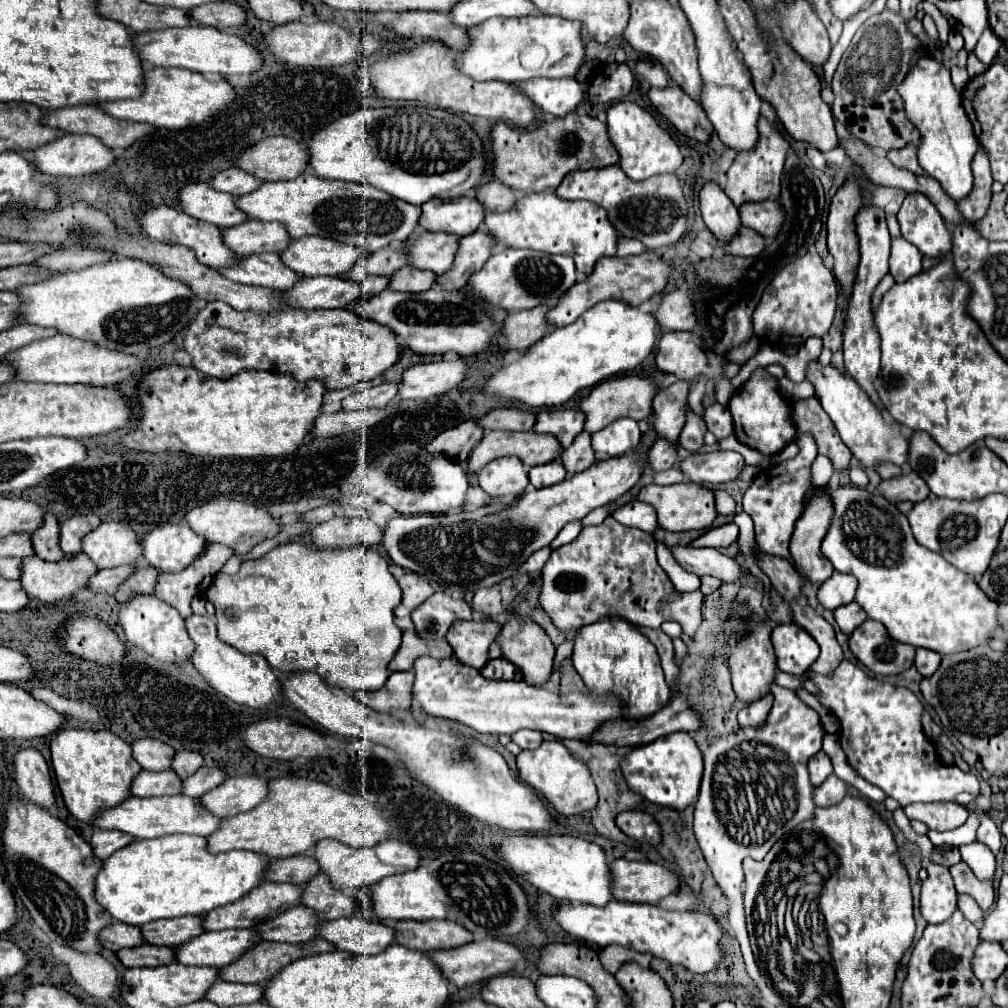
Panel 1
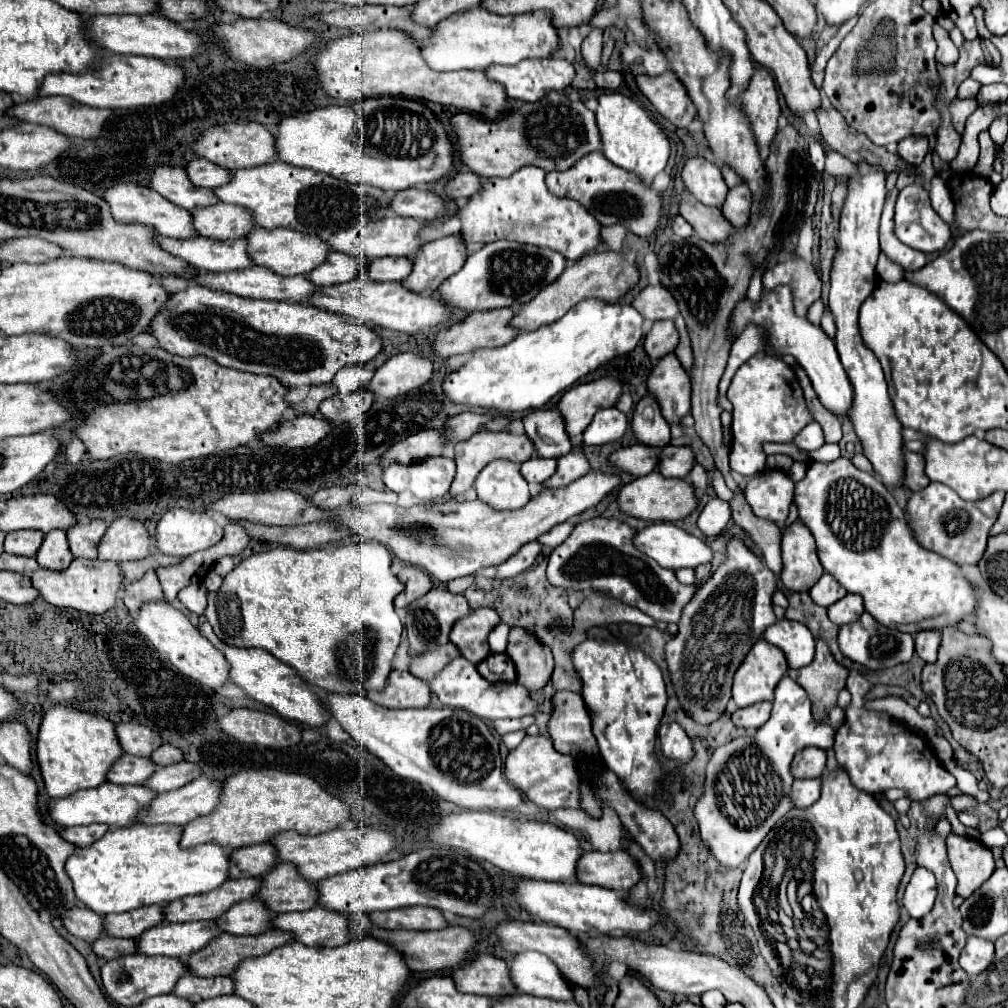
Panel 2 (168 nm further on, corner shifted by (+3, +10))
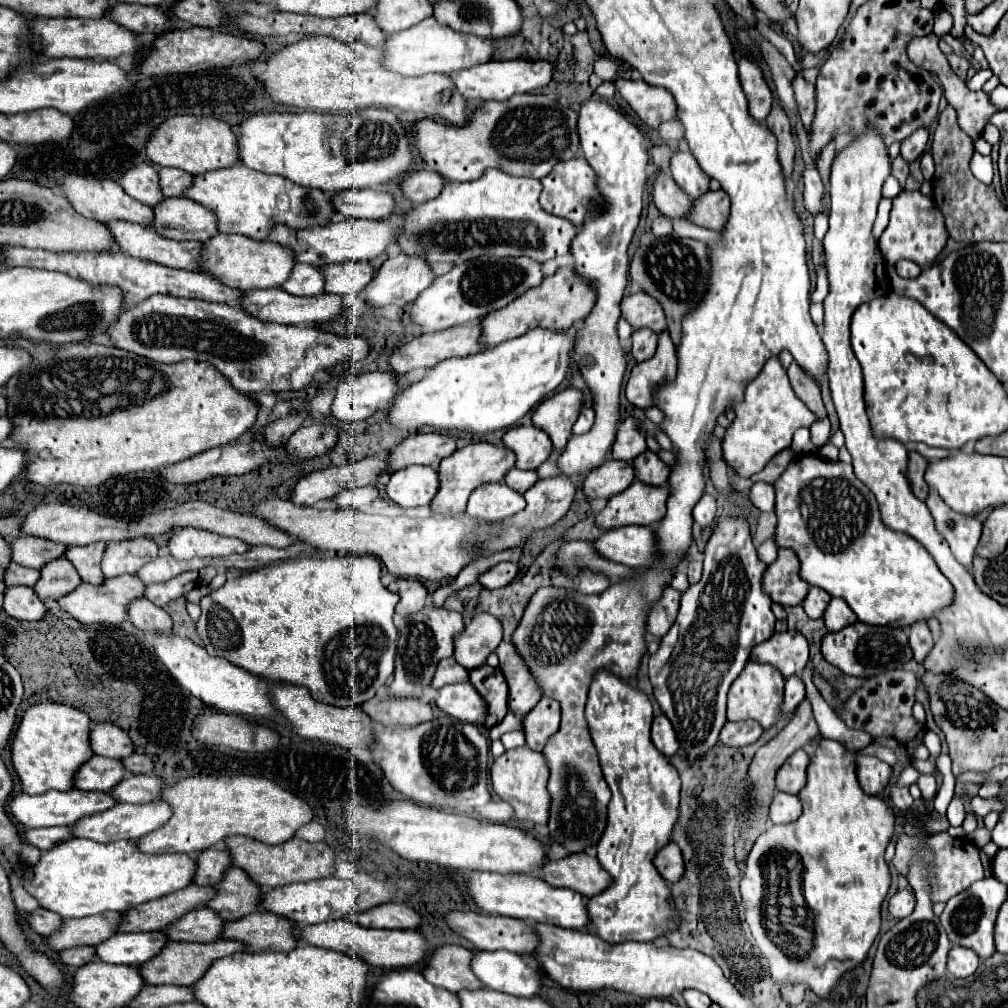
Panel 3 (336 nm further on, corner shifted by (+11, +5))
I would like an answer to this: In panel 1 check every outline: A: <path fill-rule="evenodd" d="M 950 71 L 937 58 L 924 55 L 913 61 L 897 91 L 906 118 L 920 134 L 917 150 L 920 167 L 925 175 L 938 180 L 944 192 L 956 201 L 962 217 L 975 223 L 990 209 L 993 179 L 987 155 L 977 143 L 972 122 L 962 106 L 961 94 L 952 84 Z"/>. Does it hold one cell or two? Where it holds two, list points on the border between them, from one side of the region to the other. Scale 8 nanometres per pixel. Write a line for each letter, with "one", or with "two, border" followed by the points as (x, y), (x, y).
A: two, border (979, 147), (970, 165), (972, 189), (966, 197), (956, 202)

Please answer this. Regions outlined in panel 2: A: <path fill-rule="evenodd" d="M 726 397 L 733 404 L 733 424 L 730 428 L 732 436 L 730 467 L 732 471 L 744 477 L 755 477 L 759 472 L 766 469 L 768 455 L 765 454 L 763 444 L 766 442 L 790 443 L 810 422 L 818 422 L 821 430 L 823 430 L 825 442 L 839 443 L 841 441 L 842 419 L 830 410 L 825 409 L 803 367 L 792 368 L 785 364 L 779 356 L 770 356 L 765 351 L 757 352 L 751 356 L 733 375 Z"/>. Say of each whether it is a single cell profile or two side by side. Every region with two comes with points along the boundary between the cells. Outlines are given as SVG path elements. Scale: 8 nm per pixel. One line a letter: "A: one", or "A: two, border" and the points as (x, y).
A: two, border (795, 368), (795, 374), (802, 390), (806, 408), (814, 420)

